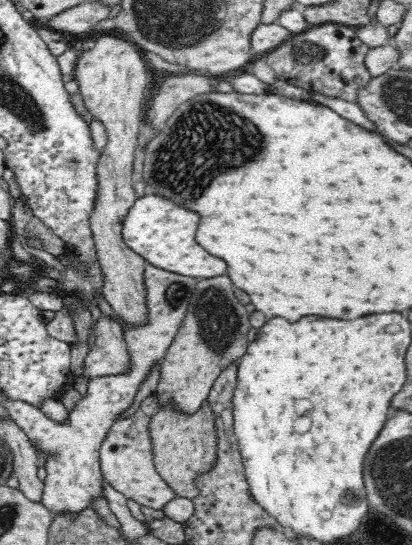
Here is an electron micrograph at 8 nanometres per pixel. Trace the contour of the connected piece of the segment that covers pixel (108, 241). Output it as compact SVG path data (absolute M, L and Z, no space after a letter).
M103 35L96 40L93 49L85 53L79 53L73 74L78 82L79 95L84 101L86 110L92 116L92 120L98 120L106 130L108 141L101 149L95 164L95 175L97 178L97 191L94 199L93 209L89 216L93 241L95 242L95 253L99 271L102 275L103 285L101 292L110 306L119 314L122 320L134 323L134 326L142 326L147 319L145 305L146 291L143 278L145 271L145 261L139 254L127 247L121 235L122 220L126 213L133 207L133 202L137 199L132 189L132 166L134 162L134 152L138 147L140 128L143 122L142 103L147 101L146 84L148 84L149 65L142 55L141 49L127 37L117 38Z

